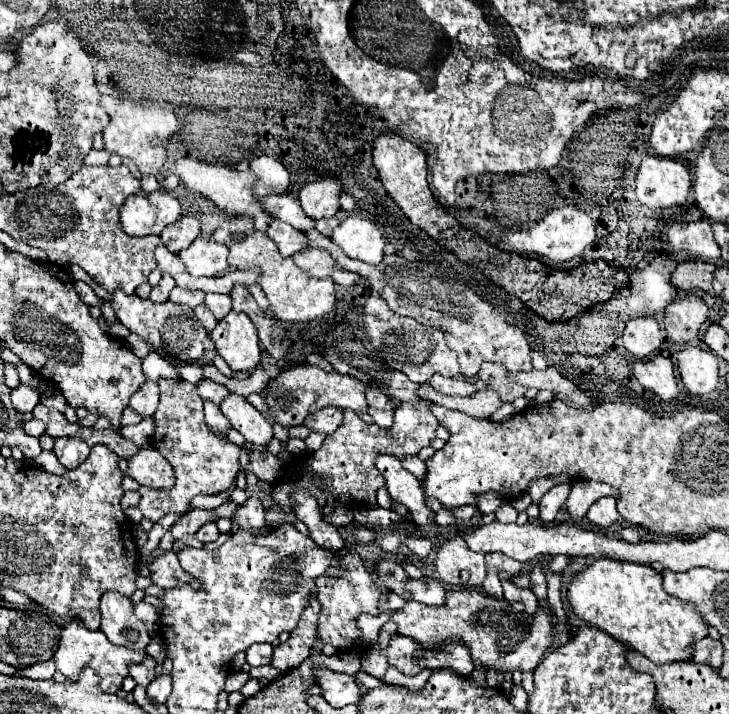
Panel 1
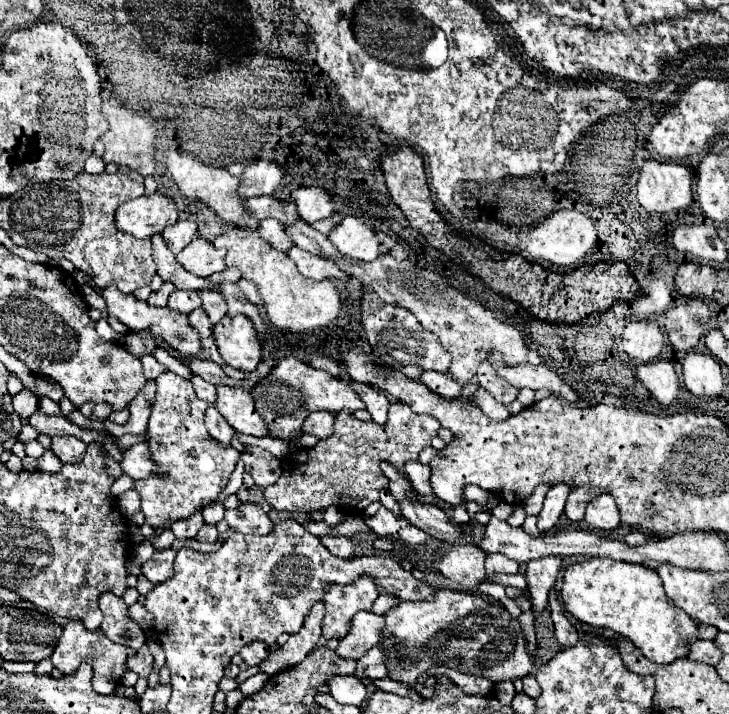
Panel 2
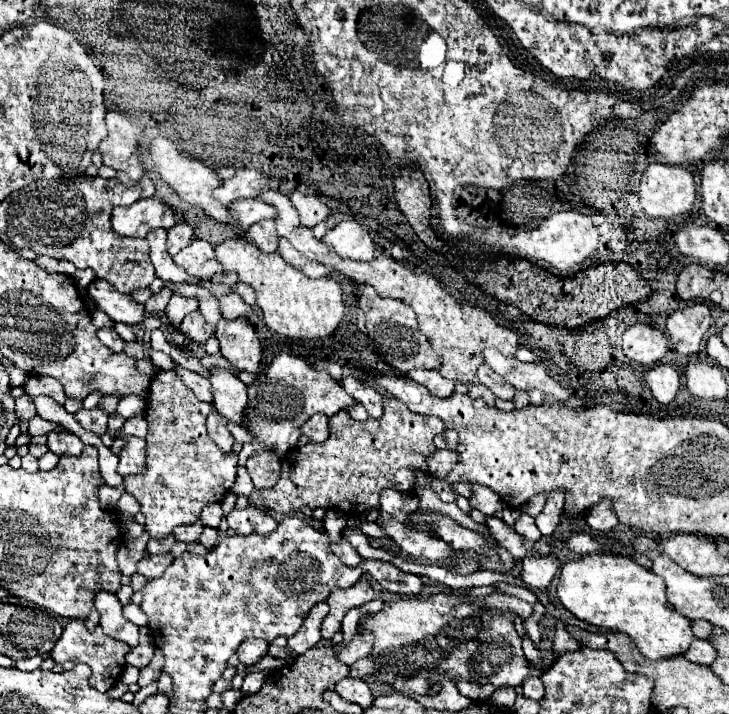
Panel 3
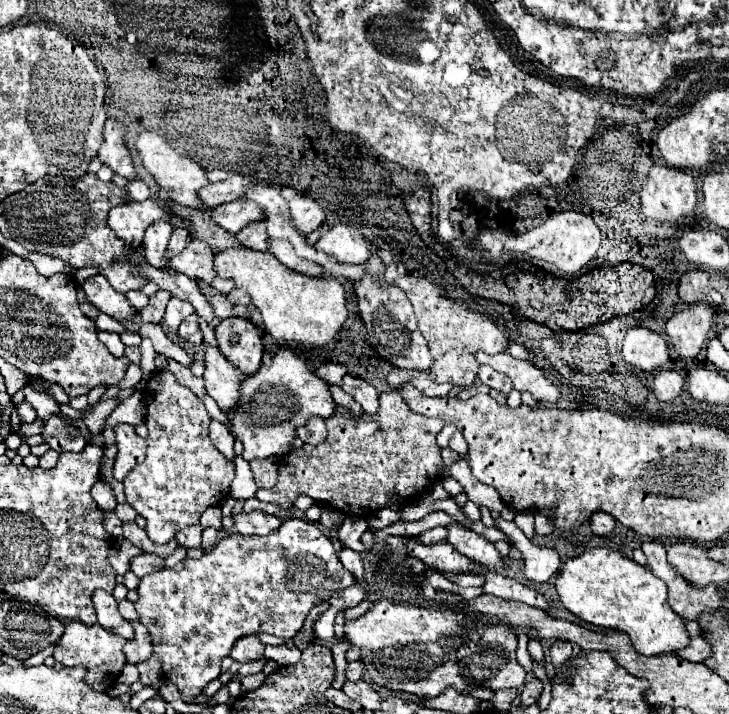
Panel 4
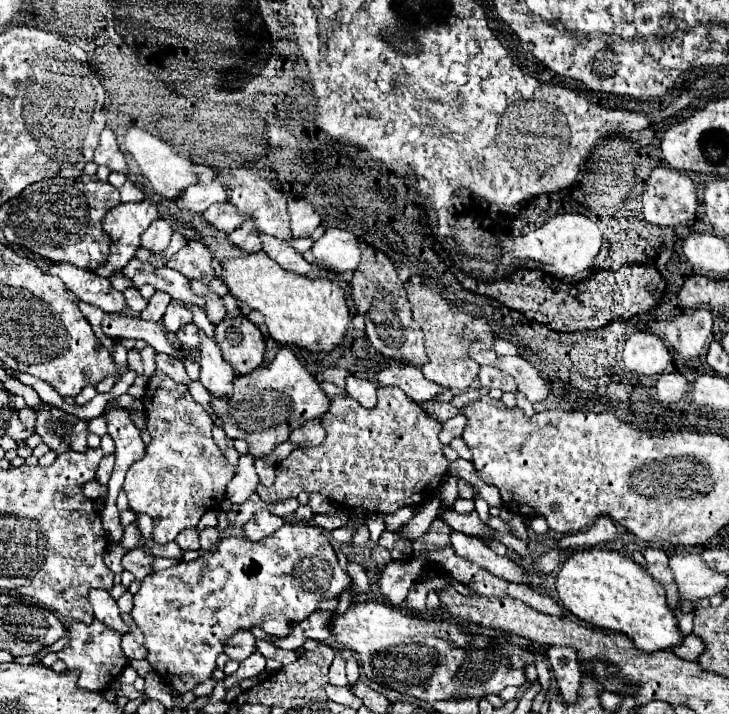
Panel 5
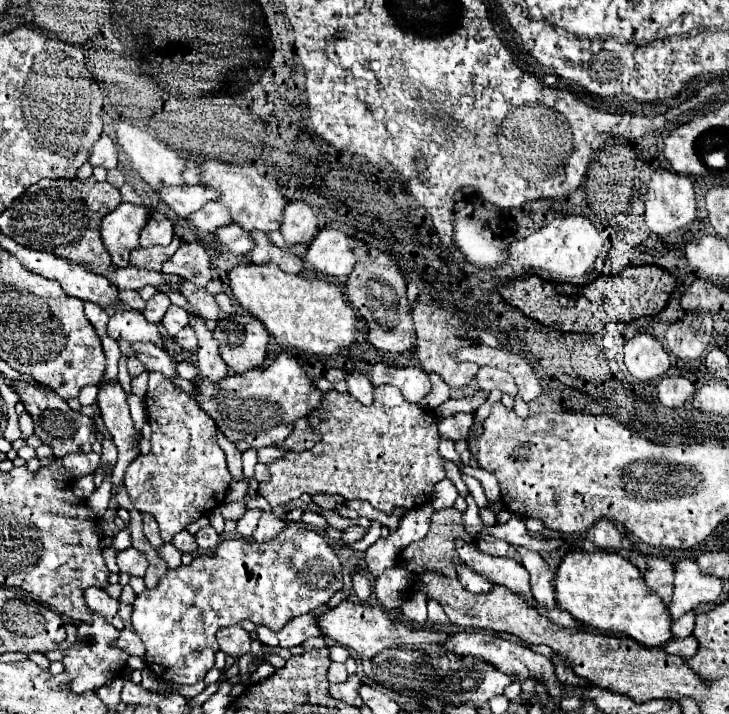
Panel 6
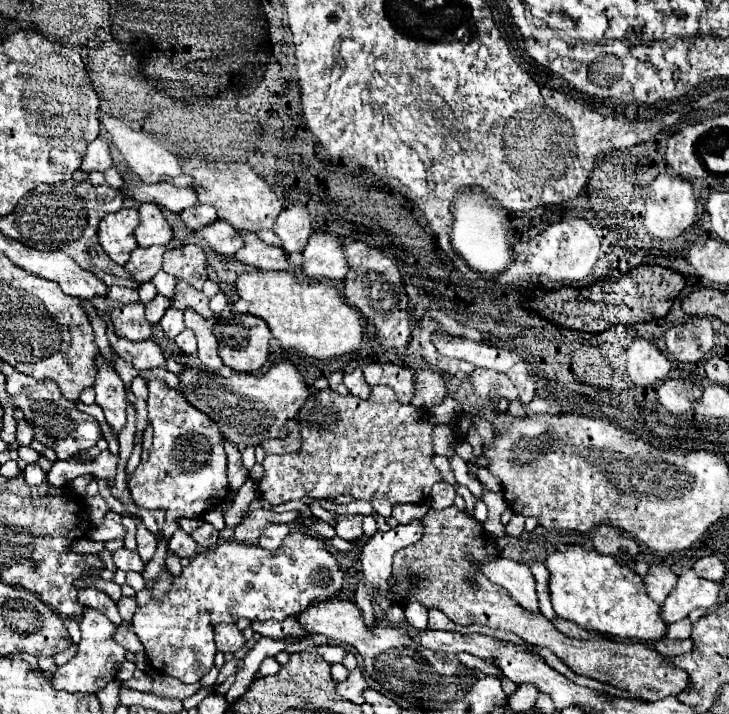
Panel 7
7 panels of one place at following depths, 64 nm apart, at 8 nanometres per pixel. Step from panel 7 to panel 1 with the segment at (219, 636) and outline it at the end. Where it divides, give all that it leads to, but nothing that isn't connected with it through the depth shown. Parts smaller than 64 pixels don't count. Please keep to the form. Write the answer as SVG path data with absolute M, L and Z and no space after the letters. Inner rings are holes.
M252 644L252 648L246 650L246 662L250 666L266 666L272 662L274 646L272 644Z

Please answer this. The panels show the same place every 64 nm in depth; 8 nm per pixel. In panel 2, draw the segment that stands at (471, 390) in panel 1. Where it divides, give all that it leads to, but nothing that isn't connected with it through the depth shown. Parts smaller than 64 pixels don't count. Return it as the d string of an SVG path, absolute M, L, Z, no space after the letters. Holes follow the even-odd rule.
M424 372L420 382L424 382L434 394L438 394L442 398L460 398L462 388L464 388L464 384L452 380L446 374L440 374L440 372Z

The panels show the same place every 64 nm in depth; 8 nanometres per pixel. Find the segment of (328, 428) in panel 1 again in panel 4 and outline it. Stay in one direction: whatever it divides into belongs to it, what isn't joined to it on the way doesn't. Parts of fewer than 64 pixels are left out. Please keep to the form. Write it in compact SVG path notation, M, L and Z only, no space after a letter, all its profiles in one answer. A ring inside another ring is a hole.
M312 418L308 420L304 426L298 428L298 438L304 442L304 444L320 444L326 440L326 424L324 424L324 418Z

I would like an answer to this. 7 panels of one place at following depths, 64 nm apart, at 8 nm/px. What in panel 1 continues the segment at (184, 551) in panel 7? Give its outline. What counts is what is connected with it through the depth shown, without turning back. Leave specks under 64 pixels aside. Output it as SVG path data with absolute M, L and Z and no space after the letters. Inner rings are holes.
M188 510L174 526L172 526L172 536L174 540L180 540L186 534L196 534L200 526L208 524L208 522L216 522L216 514L214 510Z

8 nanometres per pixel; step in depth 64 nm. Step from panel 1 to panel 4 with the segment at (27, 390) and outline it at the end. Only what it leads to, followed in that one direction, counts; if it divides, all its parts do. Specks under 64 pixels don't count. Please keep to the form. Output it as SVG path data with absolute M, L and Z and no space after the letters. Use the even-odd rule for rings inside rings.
M26 400L16 406L16 412L18 412L18 416L20 416L20 422L26 422L26 424L30 424L30 422L34 422L34 420L38 418L36 412L34 412L34 408L32 408Z

